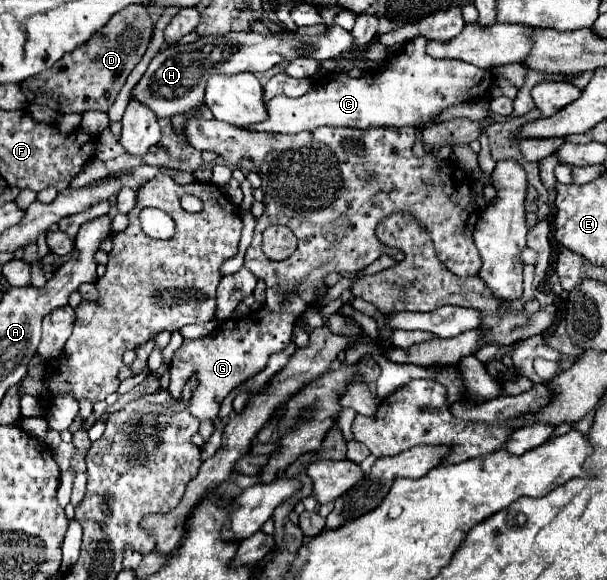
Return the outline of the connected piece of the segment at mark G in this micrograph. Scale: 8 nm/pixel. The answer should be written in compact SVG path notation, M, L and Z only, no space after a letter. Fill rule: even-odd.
M198 118L198 120L188 120L188 126L186 126L184 134L188 136L190 146L194 146L196 150L216 152L216 154L222 156L228 164L232 164L232 166L238 166L238 164L240 164L242 170L260 174L262 180L264 180L264 184L268 186L268 190L270 190L270 186L272 186L272 192L266 192L266 198L264 198L264 214L256 220L254 238L252 238L252 244L248 246L246 258L244 258L244 266L246 266L256 278L260 278L260 280L266 282L266 304L264 304L264 308L256 314L256 320L252 322L252 326L240 328L240 334L238 334L238 330L228 332L228 334L222 334L222 332L218 330L218 332L214 332L212 336L204 336L204 338L196 338L196 340L184 340L184 344L174 352L174 358L172 358L172 362L170 362L170 386L168 386L168 388L170 388L172 396L180 396L182 384L184 384L192 374L198 374L200 384L198 384L198 388L196 388L196 392L194 392L194 402L192 402L192 412L194 412L194 416L198 416L198 420L206 420L206 418L214 420L214 418L218 416L218 408L220 408L222 400L224 400L238 384L242 384L244 380L248 380L248 378L256 376L260 370L264 370L264 366L268 364L268 358L270 358L274 352L284 350L284 348L292 342L292 330L294 330L296 318L300 318L302 312L306 312L314 302L318 302L318 300L328 292L328 286L324 284L324 278L326 278L330 272L342 272L342 274L362 272L362 270L368 268L374 260L378 260L382 254L388 254L388 256L392 256L392 258L396 258L396 260L402 260L404 252L400 252L400 250L396 250L396 248L390 248L388 244L382 244L382 242L376 238L376 226L382 222L382 218L388 218L388 216L394 214L394 212L408 212L408 214L412 214L412 218L416 220L416 224L422 226L422 228L426 230L426 234L432 238L434 248L436 248L436 256L446 264L446 268L448 268L450 272L454 272L454 274L458 274L458 276L474 276L474 274L478 274L480 260L478 260L478 250L474 248L472 232L474 232L474 224L476 224L476 220L478 220L478 212L480 212L480 210L478 210L476 202L472 200L472 192L470 192L472 184L470 184L470 178L468 178L462 170L458 170L456 166L450 166L450 164L444 164L442 168L438 168L434 154L428 154L428 156L424 156L424 158L416 158L416 156L412 154L412 146L414 146L414 142L416 142L416 130L414 130L414 128L368 128L368 130L358 130L358 128L318 128L318 130L300 132L300 134L274 134L274 132L250 132L250 130L246 130L246 128L234 128L234 126L230 126L230 124L222 124L220 120L214 120L214 118L212 118L212 120ZM270 224L286 224L286 226L292 228L292 232L296 234L296 238L298 238L298 248L296 248L294 256L290 256L288 260L274 262L274 260L268 260L266 256L262 256L262 248L260 248L262 230L268 228Z

